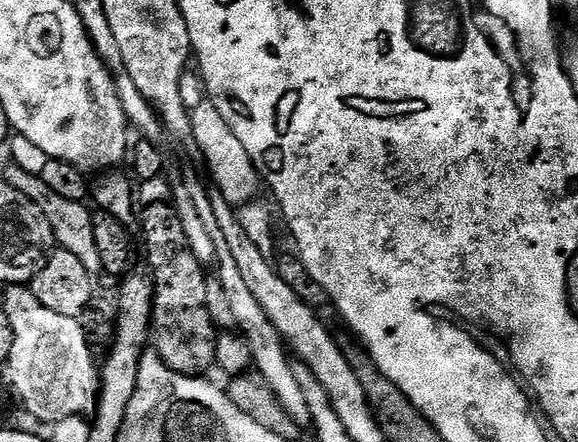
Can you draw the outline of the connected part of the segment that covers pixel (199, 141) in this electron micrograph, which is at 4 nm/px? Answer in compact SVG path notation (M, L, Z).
M206 98L202 106L191 109L191 113L192 137L196 139L195 151L204 155L204 164L220 190L219 197L237 210L245 204L251 204L261 195L262 181L250 154L246 154L246 146L242 146L242 141L234 134L234 130L226 126L226 118L218 114L218 106L214 106L211 100Z

